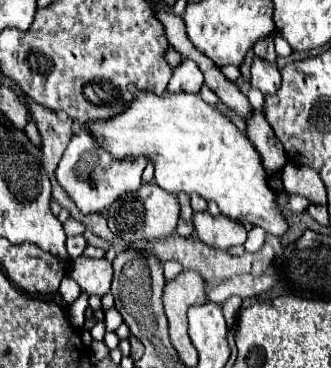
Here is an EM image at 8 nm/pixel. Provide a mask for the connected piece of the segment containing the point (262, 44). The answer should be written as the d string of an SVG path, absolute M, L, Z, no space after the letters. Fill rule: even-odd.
M271 32L271 34L267 34L265 38L257 40L257 42L255 42L255 46L253 46L253 50L255 50L255 54L257 54L257 56L261 56L261 58L265 58L265 60L271 60L271 62L275 62L275 60L277 60L275 44L273 44L273 36L275 36L275 32Z

